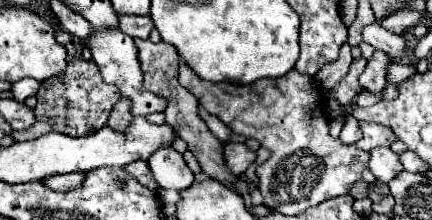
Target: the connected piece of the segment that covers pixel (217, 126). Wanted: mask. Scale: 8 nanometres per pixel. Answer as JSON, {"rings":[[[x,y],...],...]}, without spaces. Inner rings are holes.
{"rings":[[[199,108],[199,114],[201,114],[201,118],[205,120],[205,124],[209,126],[209,130],[223,142],[223,144],[227,144],[229,140],[231,140],[231,130],[217,118],[217,116],[213,116],[213,114],[207,114],[203,108]]]}

